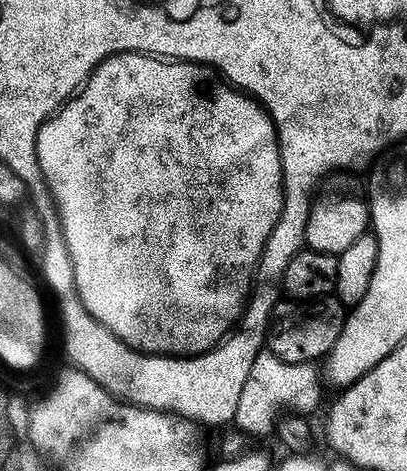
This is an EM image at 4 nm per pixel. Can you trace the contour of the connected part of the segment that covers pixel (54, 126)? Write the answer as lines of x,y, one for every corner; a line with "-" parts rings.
124,51
120,55
110,55
107,59
101,61
95,69
92,70
92,76
84,82
83,87
75,92
73,98
69,99
56,114
51,115
40,127
36,139
37,161
40,162
40,171
43,175
43,181
47,183
52,194
52,200
55,203
56,214
59,216
61,233
64,235
64,245
68,255
68,261
72,264
74,281
77,288
86,291
86,306
98,322
110,333
118,336
128,347
135,347
138,351
151,353
154,355
178,355
187,357
189,355
201,355
215,347
221,339
225,338
237,326
238,320
244,313
245,306
250,298
250,292
254,286
254,276
258,271
260,254
274,229
278,225
278,217
282,213
284,204
284,186
282,185
282,161
280,160
280,150
278,149
278,137
276,136
276,126
272,119
264,111
262,104
257,103
250,95
243,91
237,91
230,87
212,87
212,75
208,71
200,71
200,67
160,67
160,63
152,63
152,59
132,59
132,53

